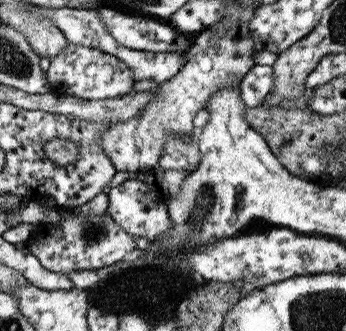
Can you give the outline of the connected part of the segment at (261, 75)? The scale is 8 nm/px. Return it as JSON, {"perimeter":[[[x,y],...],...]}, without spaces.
{"perimeter":[[[254,65],[241,83],[241,98],[247,107],[259,108],[274,86],[274,69],[267,66]]]}

